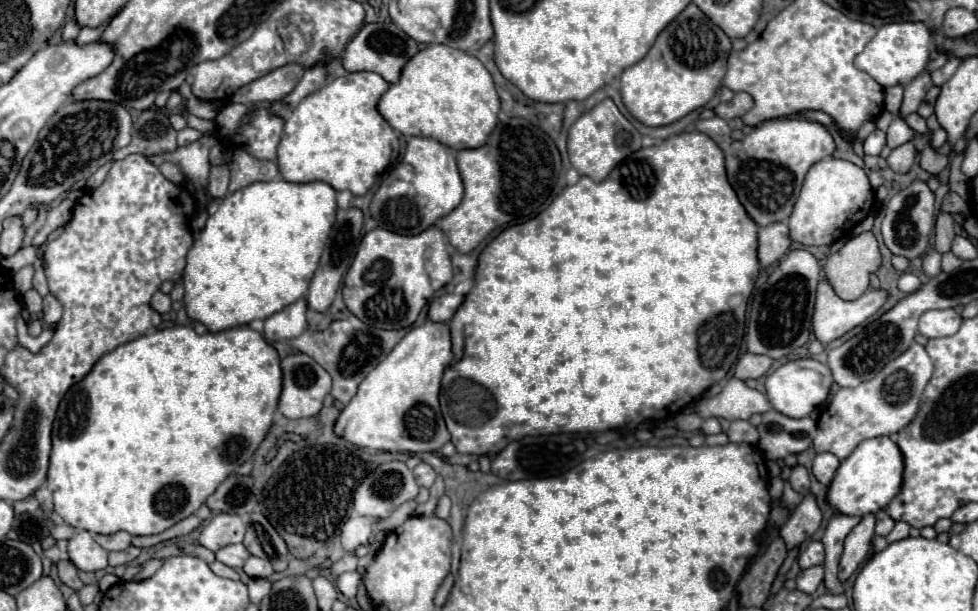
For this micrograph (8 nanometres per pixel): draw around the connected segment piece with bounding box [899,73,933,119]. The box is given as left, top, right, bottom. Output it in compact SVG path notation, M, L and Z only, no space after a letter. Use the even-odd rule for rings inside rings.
M921 73L917 79L913 79L907 87L905 87L905 97L903 97L903 103L901 103L901 111L899 111L899 117L901 119L907 119L907 115L915 113L917 107L921 105L925 93L931 89L931 77L927 73Z

